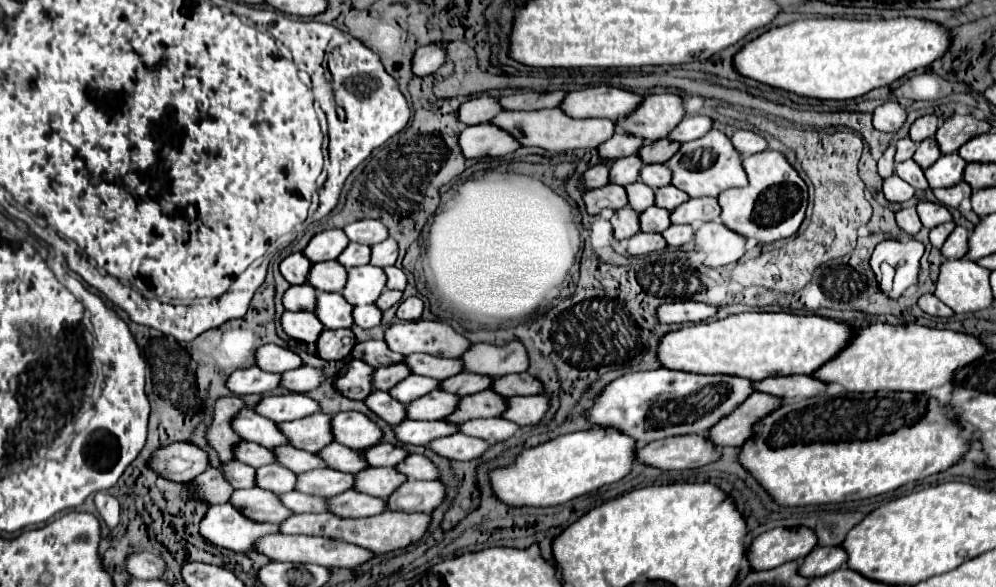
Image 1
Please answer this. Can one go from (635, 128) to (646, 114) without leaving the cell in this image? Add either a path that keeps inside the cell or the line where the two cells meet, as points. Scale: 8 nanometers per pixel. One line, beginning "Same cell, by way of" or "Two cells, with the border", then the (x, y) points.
Same cell, by way of (630, 125)

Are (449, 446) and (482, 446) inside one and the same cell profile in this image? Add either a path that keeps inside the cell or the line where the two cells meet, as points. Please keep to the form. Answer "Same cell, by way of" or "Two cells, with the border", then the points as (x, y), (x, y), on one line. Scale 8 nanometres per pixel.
Same cell, by way of (465, 442)

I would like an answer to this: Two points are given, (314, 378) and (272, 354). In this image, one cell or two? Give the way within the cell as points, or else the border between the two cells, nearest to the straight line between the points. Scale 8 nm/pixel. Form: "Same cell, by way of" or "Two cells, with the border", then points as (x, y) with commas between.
Two cells, with the border (282, 375), (285, 372), (288, 372), (289, 370), (296, 370), (297, 368), (304, 366)

